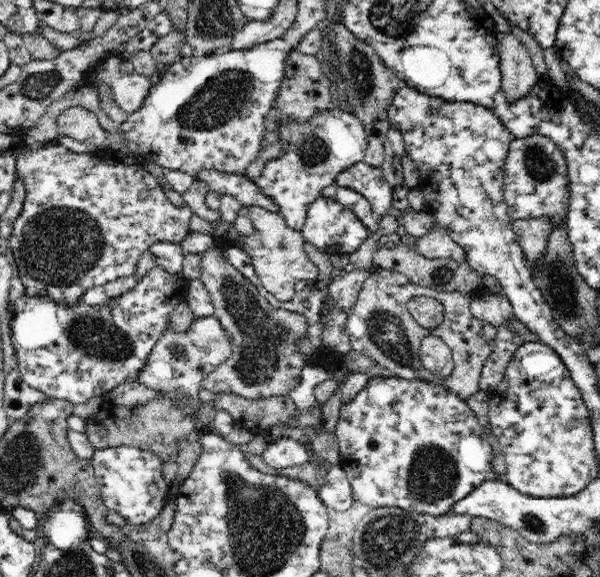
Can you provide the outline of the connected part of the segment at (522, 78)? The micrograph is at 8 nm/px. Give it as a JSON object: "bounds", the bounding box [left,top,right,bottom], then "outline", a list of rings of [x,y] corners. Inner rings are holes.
{"bounds":[495,31,539,103],"outline":[[[496,31],[495,36],[500,55],[502,90],[507,102],[513,103],[531,95],[532,87],[539,80],[537,70],[529,52],[512,32]]]}

